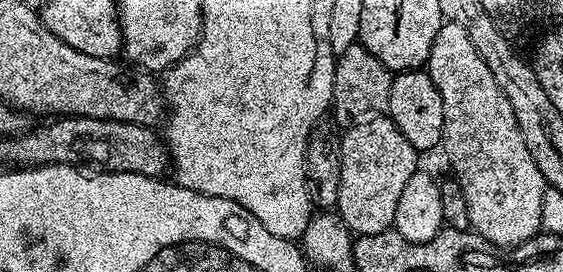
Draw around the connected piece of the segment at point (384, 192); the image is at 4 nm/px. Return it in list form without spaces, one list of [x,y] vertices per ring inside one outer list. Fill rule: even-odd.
[[[369,116],[353,122],[343,131],[340,139],[340,187],[335,209],[338,217],[353,235],[377,234],[393,229],[394,211],[398,209],[398,199],[406,189],[410,176],[418,169],[418,152],[398,132],[391,118]]]

